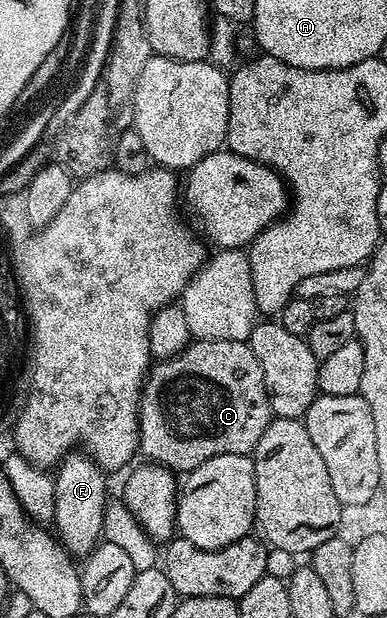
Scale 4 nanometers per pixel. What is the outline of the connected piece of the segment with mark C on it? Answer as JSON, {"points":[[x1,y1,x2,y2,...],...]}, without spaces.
{"points":[[200,341,187,346,182,353,178,353,173,359,158,362,148,372,147,380,143,387,143,392,139,399,139,447,138,452,143,453,148,462,162,463,168,469,179,475,186,475,191,470,201,467,201,463,205,463,211,457,217,455,251,455,254,454,257,443,261,439,261,435,265,435,265,427,269,427,269,423,273,419,271,411,271,396,267,393,267,384,263,378,261,371,261,363,257,359,257,355,253,355,250,344,247,341]]}

